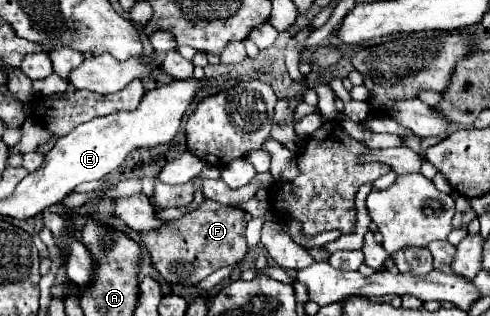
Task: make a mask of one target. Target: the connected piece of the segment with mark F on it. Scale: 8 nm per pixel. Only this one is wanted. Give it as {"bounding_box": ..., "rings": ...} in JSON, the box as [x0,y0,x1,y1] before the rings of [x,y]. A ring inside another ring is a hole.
{"bounding_box":[141,200,247,286],"rings":[[[203,200],[195,210],[189,210],[187,214],[183,214],[177,220],[165,222],[161,228],[157,228],[153,232],[141,234],[141,238],[143,238],[145,248],[149,250],[153,268],[163,276],[163,280],[169,286],[195,286],[203,278],[207,278],[209,274],[219,270],[221,266],[235,264],[237,260],[241,260],[247,254],[247,242],[245,242],[245,236],[243,236],[245,224],[247,222],[243,220],[243,210],[223,206],[223,204],[217,204],[213,200]]]}

